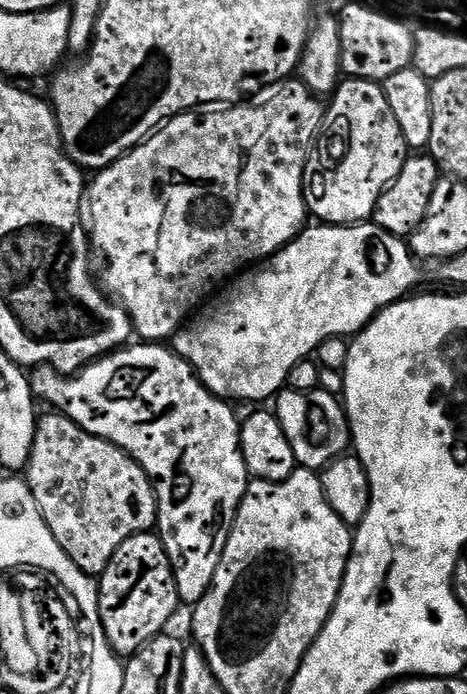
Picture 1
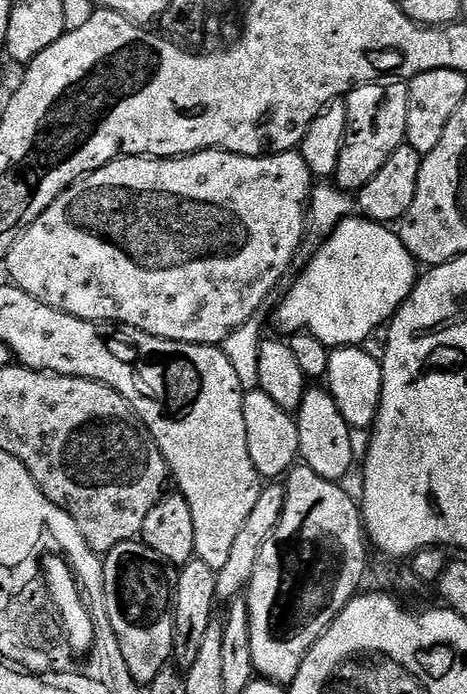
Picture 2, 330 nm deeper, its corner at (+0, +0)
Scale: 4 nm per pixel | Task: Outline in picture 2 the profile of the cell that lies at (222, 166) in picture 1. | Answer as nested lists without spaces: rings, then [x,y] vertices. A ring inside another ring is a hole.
[[[209,148],[206,152],[194,152],[191,156],[178,156],[175,158],[153,158],[150,156],[122,156],[119,160],[112,160],[106,166],[102,166],[97,172],[90,173],[89,176],[82,176],[79,180],[75,180],[61,196],[48,207],[40,217],[32,223],[31,226],[20,233],[17,240],[12,243],[12,248],[8,252],[6,267],[8,267],[7,279],[16,287],[26,290],[26,294],[30,294],[34,298],[38,298],[38,302],[42,302],[51,308],[62,310],[71,316],[77,316],[83,320],[95,320],[97,322],[112,322],[108,320],[117,320],[120,324],[129,324],[129,329],[137,332],[145,332],[148,336],[154,338],[162,338],[163,340],[173,340],[174,342],[182,342],[183,344],[210,344],[213,346],[223,345],[224,339],[228,337],[234,330],[238,330],[238,326],[242,326],[247,320],[253,319],[257,315],[256,311],[263,306],[268,300],[268,295],[275,290],[280,284],[280,279],[288,272],[288,267],[296,258],[296,251],[300,248],[300,243],[304,240],[304,224],[306,228],[306,217],[310,212],[309,200],[314,187],[314,177],[312,171],[306,166],[306,162],[301,158],[299,151],[290,152],[274,152],[271,156],[239,156],[233,152],[221,152],[219,148]]]

